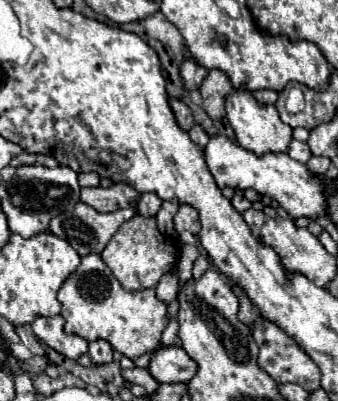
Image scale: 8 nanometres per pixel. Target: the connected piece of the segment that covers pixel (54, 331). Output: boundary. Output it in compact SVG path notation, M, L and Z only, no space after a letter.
M60 314L52 316L52 318L34 320L32 328L34 328L34 334L44 344L48 344L50 348L54 348L56 352L64 354L70 360L78 360L82 354L88 352L88 342L82 336L68 334L64 330L64 318Z

